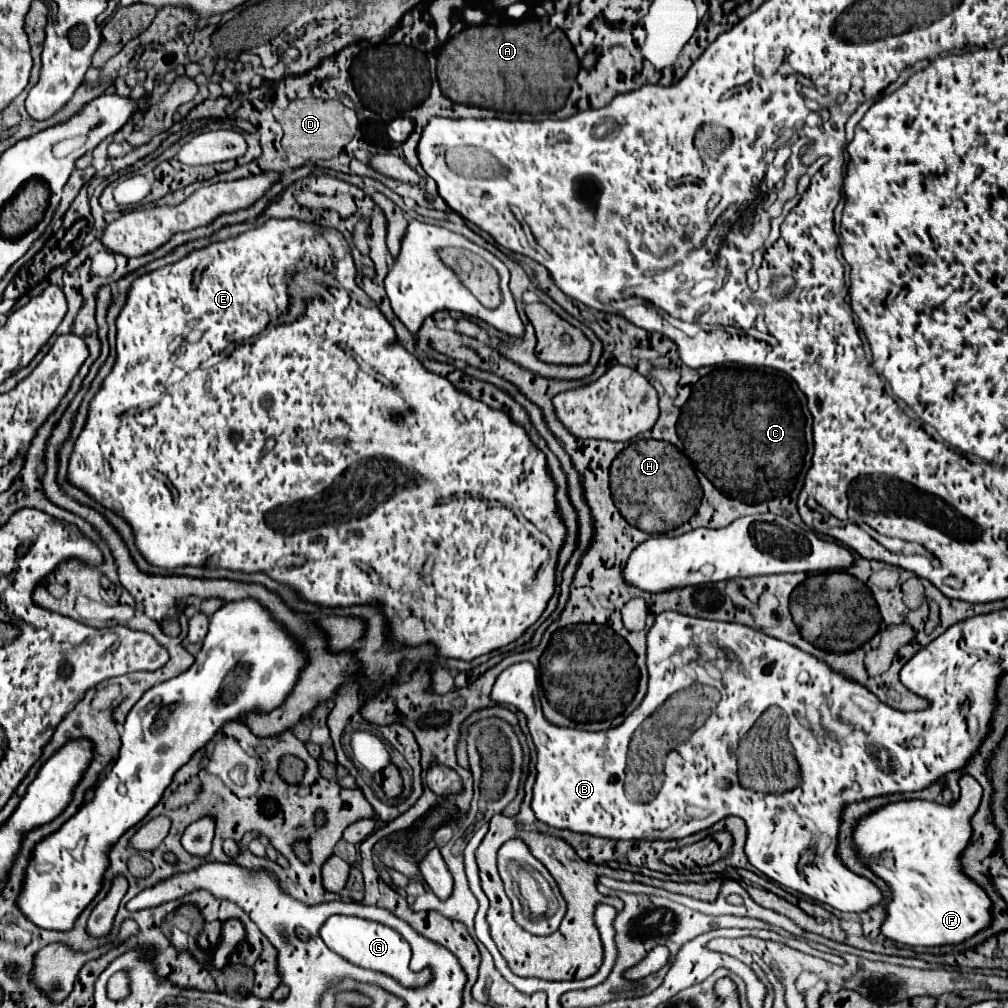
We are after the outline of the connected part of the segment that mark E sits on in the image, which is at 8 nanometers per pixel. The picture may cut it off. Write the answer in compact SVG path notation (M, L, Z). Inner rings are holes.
M273 218L273 219L270 219L270 220L268 220L268 221L267 221L267 222L266 222L266 223L265 223L265 224L263 224L263 225L262 225L262 226L259 226L259 228L253 228L253 230L249 230L249 232L243 232L243 234L239 234L239 236L235 236L235 238L227 238L227 240L221 240L221 242L213 242L213 244L209 244L209 246L207 246L207 247L205 247L205 248L201 248L201 250L193 250L193 252L189 252L189 254L187 254L187 256L185 256L185 258L181 258L181 260L179 260L179 262L175 262L175 264L169 264L169 266L165 266L165 268L157 268L157 270L153 270L153 272L149 272L149 274L143 274L143 276L139 276L139 278L135 278L135 280L133 280L133 284L131 284L131 288L129 288L129 290L127 290L127 294L125 294L125 306L123 306L123 308L121 308L121 312L119 312L119 316L117 316L117 322L115 322L115 324L117 324L117 358L115 358L115 364L113 364L113 368L111 368L111 372L109 372L109 376L107 376L107 378L105 378L105 380L103 380L103 384L101 384L101 388L99 388L99 392L97 392L97 394L95 394L95 398L93 398L93 400L91 400L91 404L89 404L89 412L87 412L87 422L85 422L85 426L83 426L83 430L81 430L81 434L79 434L79 438L77 438L77 440L75 440L75 446L73 446L73 452L71 452L71 458L69 458L69 470L67 470L67 480L69 480L69 482L71 482L71 484L75 484L75 486L77 486L77 488L81 488L81 490L83 490L83 492L85 492L85 494L87 494L87 496L89 496L89 498L93 498L93 500L95 500L95 502L99 502L99 504L101 504L101 506L105 506L105 508L109 508L109 510L113 510L113 512L115 512L115 514L117 514L117 516L121 516L121 518L123 518L123 520L127 520L127 522L129 522L129 526L131 526L131 530L133 530L133 536L135 536L135 546L137 546L137 550L139 550L139 552L141 552L141 556L143 556L143 558L145 558L145 560L147 560L147 562L149 562L149 564L151 564L151 566L159 566L159 568L165 568L165 570L175 570L175 568L181 568L181 566L203 566L203 564L209 564L209 562L211 562L211 560L221 560L221 568L227 568L227 570L239 570L239 572L245 572L245 574L253 574L253 572L263 572L263 574L267 574L267 576L269 576L269 578L271 578L271 580L275 580L275 582L279 582L279 584L285 584L285 586L289 586L289 588L291 588L291 590L293 590L293 592L295 592L295 596L297 596L297 598L301 598L301 600L305 600L305 602L309 602L309 604L315 604L315 606L321 606L321 608L349 608L349 606L363 606L363 604L379 604L379 608L381 608L381 612L383 612L383 616L385 616L385 620L387 620L387 642L389 642L389 644L395 644L395 646L421 646L421 644L433 644L433 646L435 646L435 648L437 648L437 656L441 656L441 658L455 658L455 660L465 660L465 662L471 662L471 660L475 660L475 658L479 658L479 656L483 656L483 654L489 654L489 652L493 652L493 650L497 650L497 648L503 648L503 646L507 646L507 644L511 644L511 642L515 642L515 640L517 640L517 638L521 638L521 636L523 636L523 634L525 634L525 630L527 630L527 628L529 628L529 626L533 626L533 624L535 624L535 622L537 622L537 620L539 620L539 616L541 616L541 614L543 614L543 612L545 612L545 608L547 608L547 602L549 602L549 600L551 600L551 596L553 596L553 594L555 594L555 584L557 584L557 580L555 580L555 570L557 570L557 560L559 560L559 552L561 552L561 548L563 548L563 542L565 542L565 536L567 536L567 526L565 526L565 522L563 522L563 518L561 518L561 514L559 514L559 508L557 508L557 502L555 502L555 492L557 492L557 486L555 486L555 482L553 482L553 478L551 478L551 474L549 474L549 466L547 466L547 458L545 458L545 454L543 454L543 452L541 452L541 450L539 450L539 448L537 448L537 446L535 446L535 444L533 444L533 442L531 442L531 438L529 438L529 434L527 434L527 432L525 432L525 428L523 428L523 426L521 426L521 424L517 424L517 422L515 422L515 420L513 420L513 418L511 418L511 416L509 416L509 414L507 414L507 412L503 412L503 410L493 410L493 408L489 408L489 406L487 406L487 404L485 404L485 402L481 402L481 400L475 400L475 398L471 398L471 394L469 394L469 392L465 392L465 390L459 390L459 388L455 388L455 386L453 386L453 384L451 384L451 382L449 382L449 380L447 380L447 378L443 378L443 376L437 376L437 374L433 374L433 372L429 372L429 370L427 370L427 368L425 368L425 366L423 366L423 364L421 364L421 362L419 362L419 360L417 360L417 358L415 358L415 356L413 356L413 354L409 354L409 352L407 352L407 350L405 350L405 348L403 348L403 346L401 346L401 344L399 344L399 342L397 342L397 336L395 336L395 332L393 332L393 326L391 326L391 322L387 322L387 318L385 318L385 316L383 316L383 314L381 314L381 312L379 312L379 306L377 306L377 304L375 304L375 302L373 302L373 300L371 300L371 298L369 298L369 296L367 296L367 294L365 294L365 292L363 292L363 290L361 290L361 288L359 288L359 286L357 286L357 282L355 282L355 276L357 276L357 270L355 270L355 260L353 260L353 256L351 256L351 248L349 248L349 244L347 244L347 242L345 242L345 238L343 238L343 234L341 234L341 232L339 232L339 230L331 230L331 228L323 228L323 226L319 226L319 224L315 224L315 222L299 222L299 220L295 220L295 218L285 218L285 219L284 219L284 220L280 220L280 219L275 219L275 218ZM197 264L207 264L207 265L206 265L206 266L205 266L205 268L203 268L203 270L202 270L202 271L201 271L201 273L200 273L200 276L199 276L199 268L197 268L197 272L195 272L195 278L193 278L193 276L191 276L191 272L193 272L193 268L195 268L195 266L197 266ZM306 265L309 265L309 266L315 266L315 268L323 268L323 270L325 270L325 271L329 271L329 272L331 272L331 274L333 274L333 276L335 276L335 280L337 280L337 282L335 282L335 284L337 284L337 288L335 288L335 292L333 292L333 294L335 294L335 298L337 298L337 300L335 300L335 302L333 302L333 304L329 304L329 302L325 302L325 300L323 300L323 298L318 298L318 297L315 297L315 298L312 298L312 299L310 299L310 300L309 300L309 301L307 301L307 303L306 303L306 305L305 305L305 313L304 313L304 314L303 314L303 315L302 315L302 316L301 316L301 318L299 318L299 320L295 320L295 322L283 322L283 324L277 324L277 326L275 326L275 328L273 328L273 330L269 330L269 332L267 332L267 334L263 334L263 330L265 330L265 328L267 328L267 326L269 326L269 324L271 324L271 322L273 322L273 320L275 320L275 318L277 318L277 316L279 316L279 314L281 314L281 312L285 312L285 310L288 310L288 302L289 302L289 291L288 291L288 289L287 289L287 288L286 288L286 285L285 285L285 278L284 278L284 273L285 273L285 274L286 274L286 272L287 272L287 271L286 271L286 269L291 269L291 271L290 271L290 272L288 272L288 274L290 274L290 275L294 275L294 267L295 267L295 275L299 275L299 273L300 273L300 272L301 272L301 270L302 270L302 269L303 269L303 268L304 268L304 267L305 267L305 266L306 266ZM177 278L193 278L193 282L191 282L191 286L189 286L189 290L187 290L187 306L185 306L185 304L183 304L183 308L181 308L181 314L177 314ZM213 354L221 354L221 356L223 356L223 360L219 360L219 362L215 362L215 364L213 364L213 362L207 362L207 360L209 360L209 358L211 358L211 356L213 356ZM231 432L243 432L243 436L241 436L241 440L239 440L239 442L237 442L237 444L235 444L235 442L231 442L231 440L229 440L229 434L231 434ZM269 436L273 436L273 438L275 438L275 440L277 440L277 444L275 444L275 448L273 448L273 450L271 450L271 452L269 452L269 454L267 454L267 456L263 456L263 458L261 458L261 448L263 448L263 444L265 444L265 438L269 438ZM353 446L361 446L361 452L365 452L365 450L371 450L371 456L365 456L365 454L357 454L357 450L353 450Z

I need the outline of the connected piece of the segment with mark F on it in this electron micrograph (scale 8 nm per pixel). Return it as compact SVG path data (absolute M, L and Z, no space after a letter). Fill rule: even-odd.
M963 773L961 798L955 804L903 800L861 818L855 846L867 866L893 890L881 932L907 946L961 944L993 924L993 902L987 892L963 872L963 852L971 844L971 816L981 802L981 786Z

